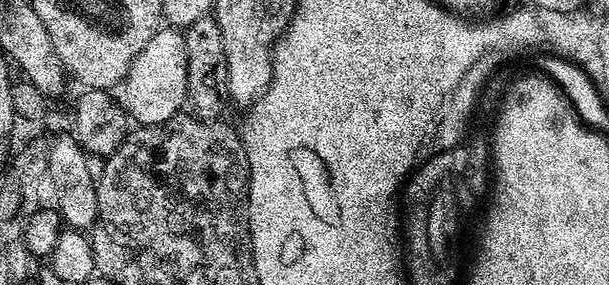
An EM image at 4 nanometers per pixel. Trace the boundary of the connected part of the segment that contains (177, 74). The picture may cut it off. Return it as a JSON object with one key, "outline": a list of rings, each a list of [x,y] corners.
{"outline":[[[173,26],[159,27],[148,38],[148,46],[136,54],[124,81],[124,108],[131,121],[139,125],[162,124],[183,111],[188,84],[188,62],[184,50],[184,35]]]}

